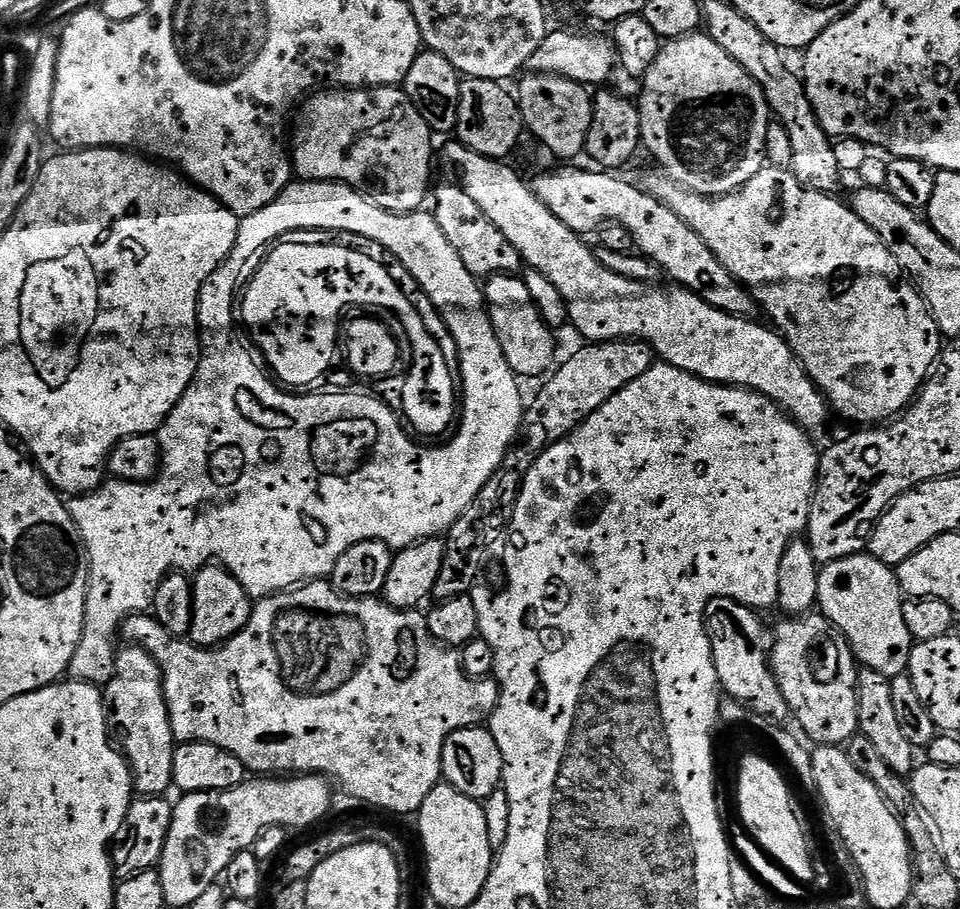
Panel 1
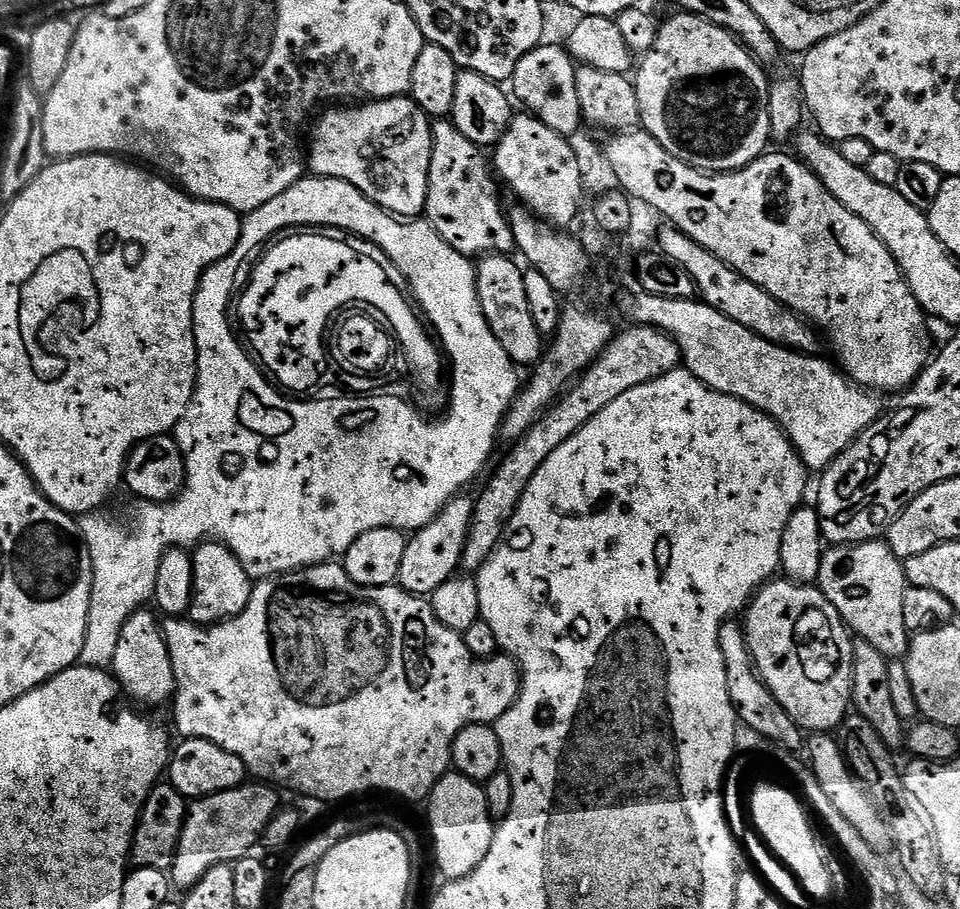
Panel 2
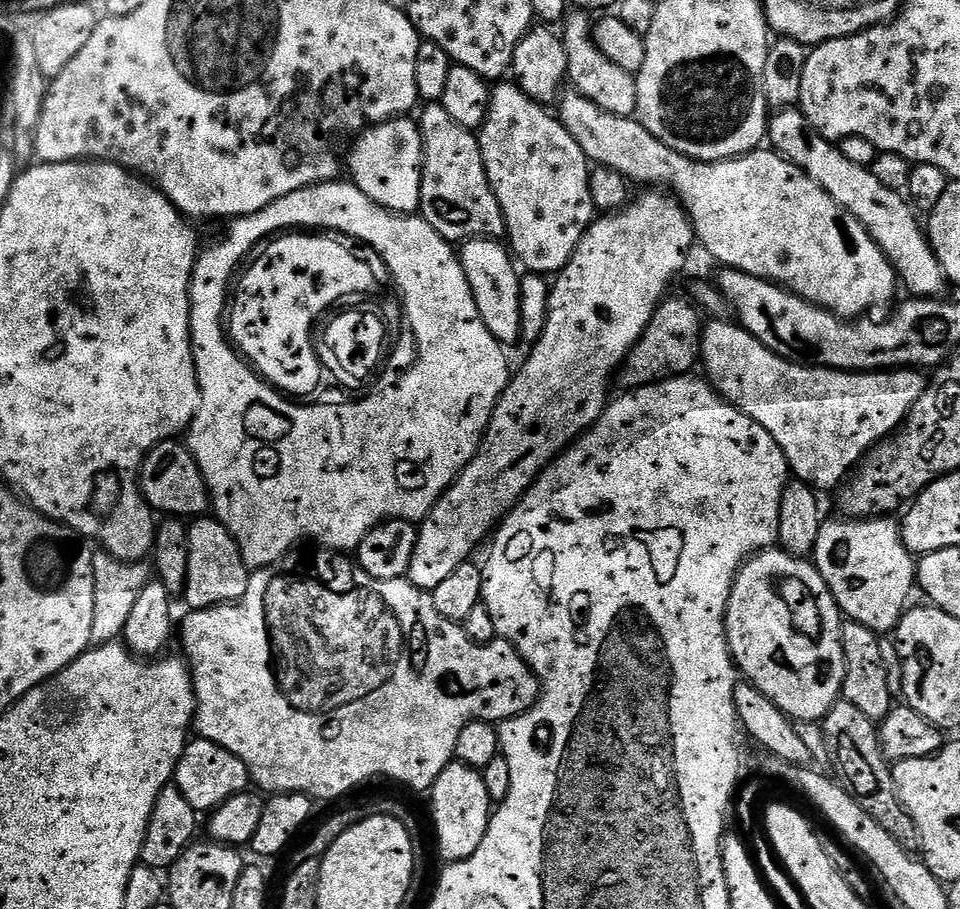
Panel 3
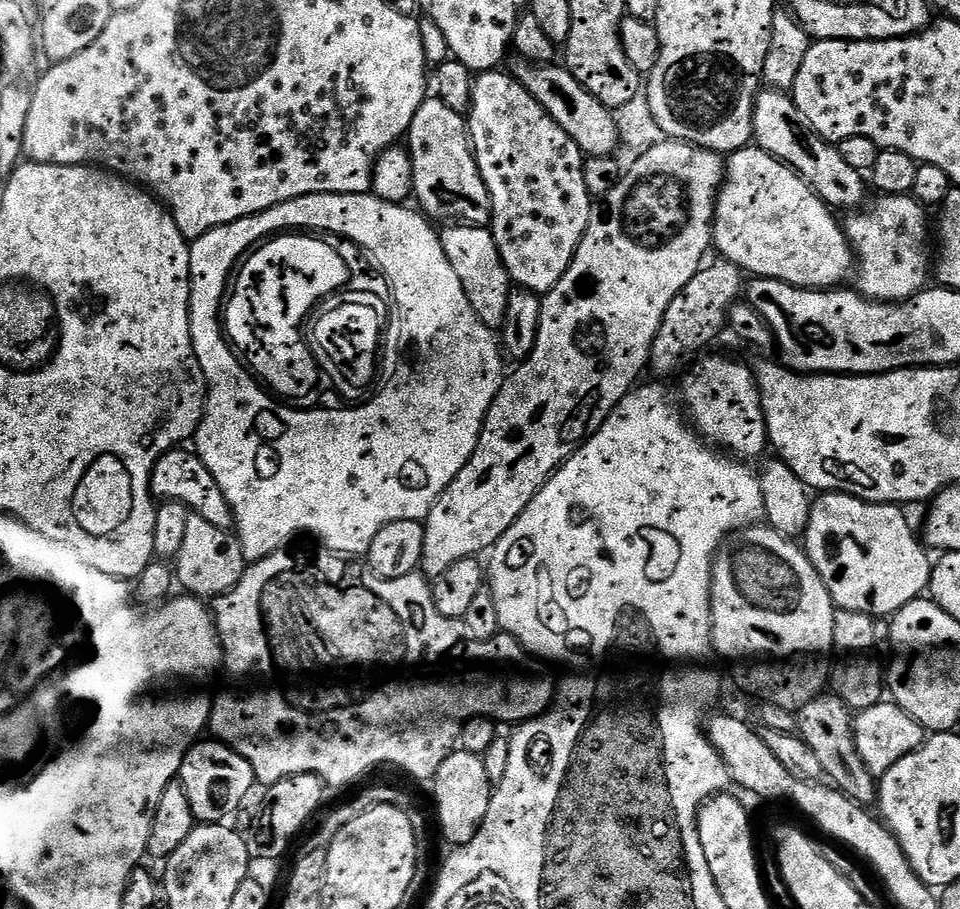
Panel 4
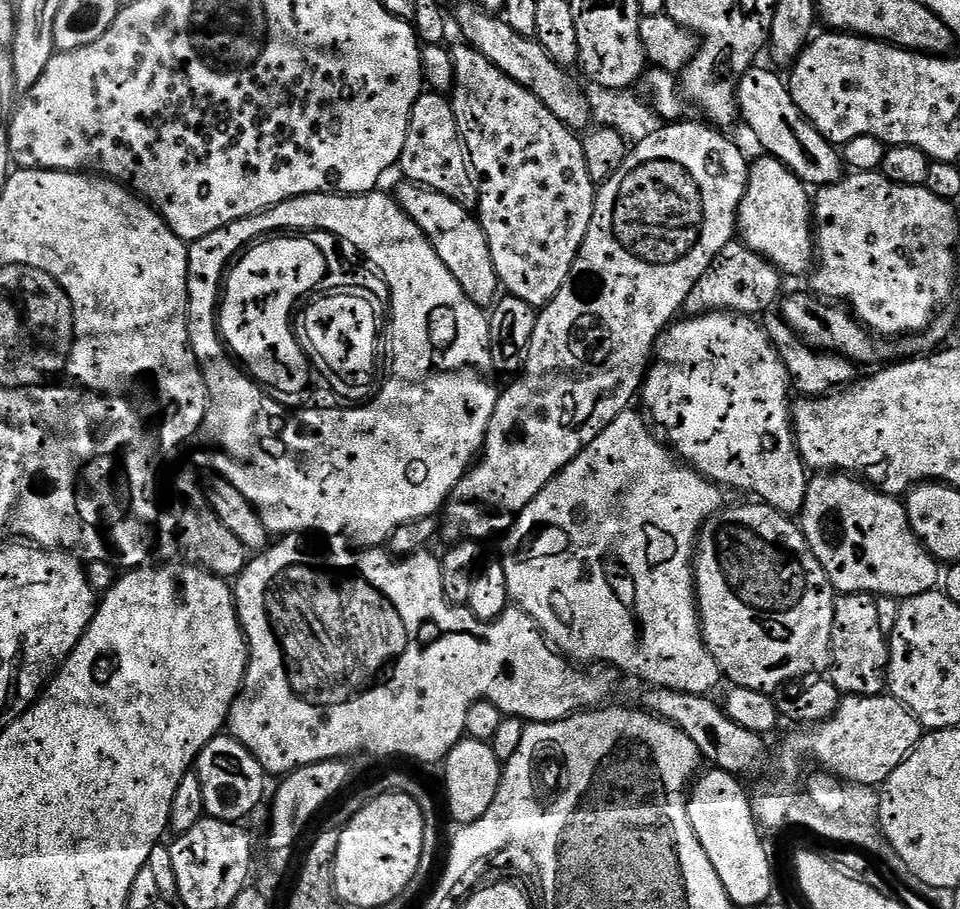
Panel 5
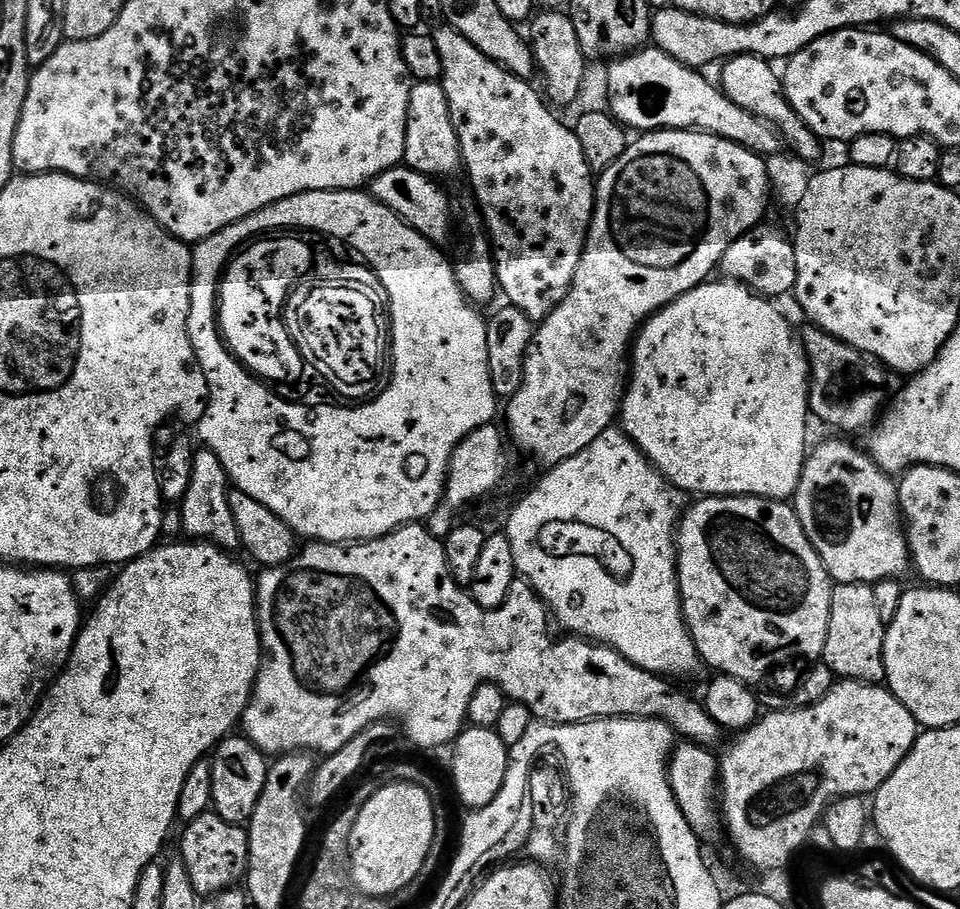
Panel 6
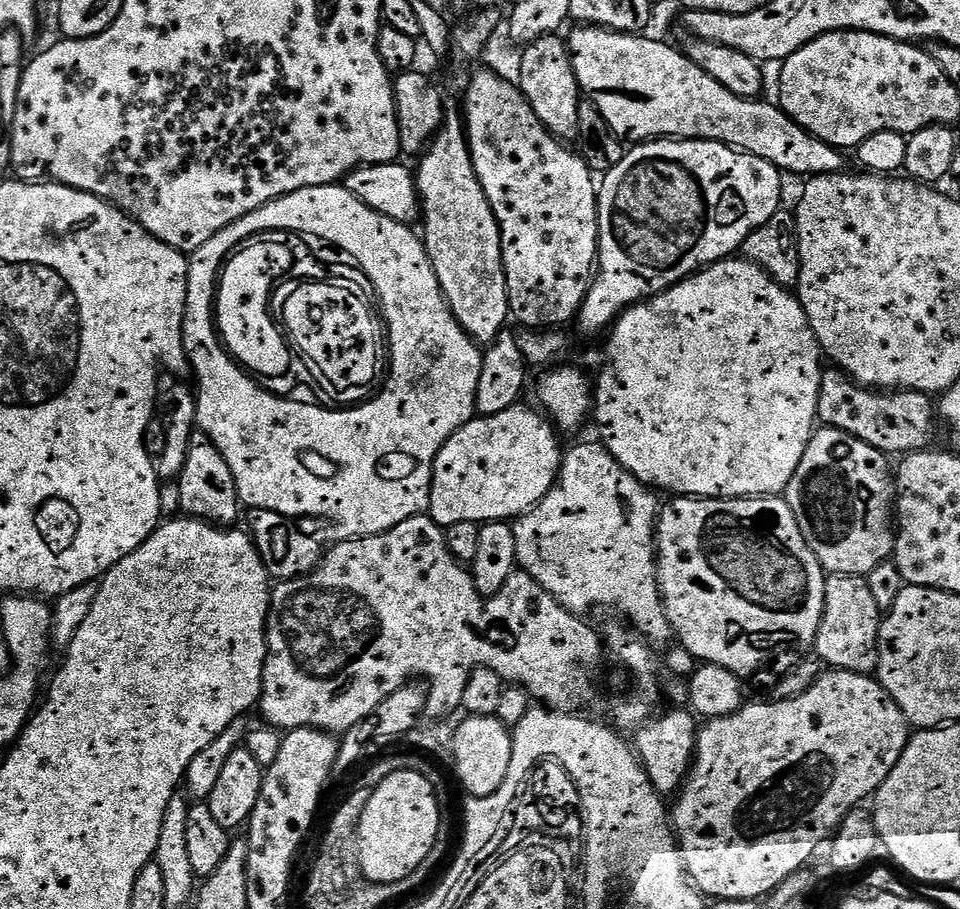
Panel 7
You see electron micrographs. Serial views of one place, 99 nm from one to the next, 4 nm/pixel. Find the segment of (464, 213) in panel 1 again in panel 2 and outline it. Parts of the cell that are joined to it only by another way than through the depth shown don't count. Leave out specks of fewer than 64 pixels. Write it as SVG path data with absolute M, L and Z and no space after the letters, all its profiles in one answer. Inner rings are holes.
M440 118L432 125L432 153L430 154L430 174L428 175L428 193L423 215L432 223L434 230L442 234L444 243L454 246L458 254L469 258L486 256L506 256L517 251L511 219L506 215L506 208L500 205L496 197L496 184L490 164L484 161L481 145L470 142L462 130L451 119Z

